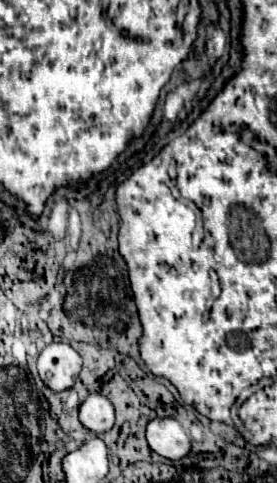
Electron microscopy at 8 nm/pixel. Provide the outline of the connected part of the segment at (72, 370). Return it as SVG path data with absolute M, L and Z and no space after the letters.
M53 342L39 354L37 370L53 392L69 390L81 372L81 356L67 342Z

